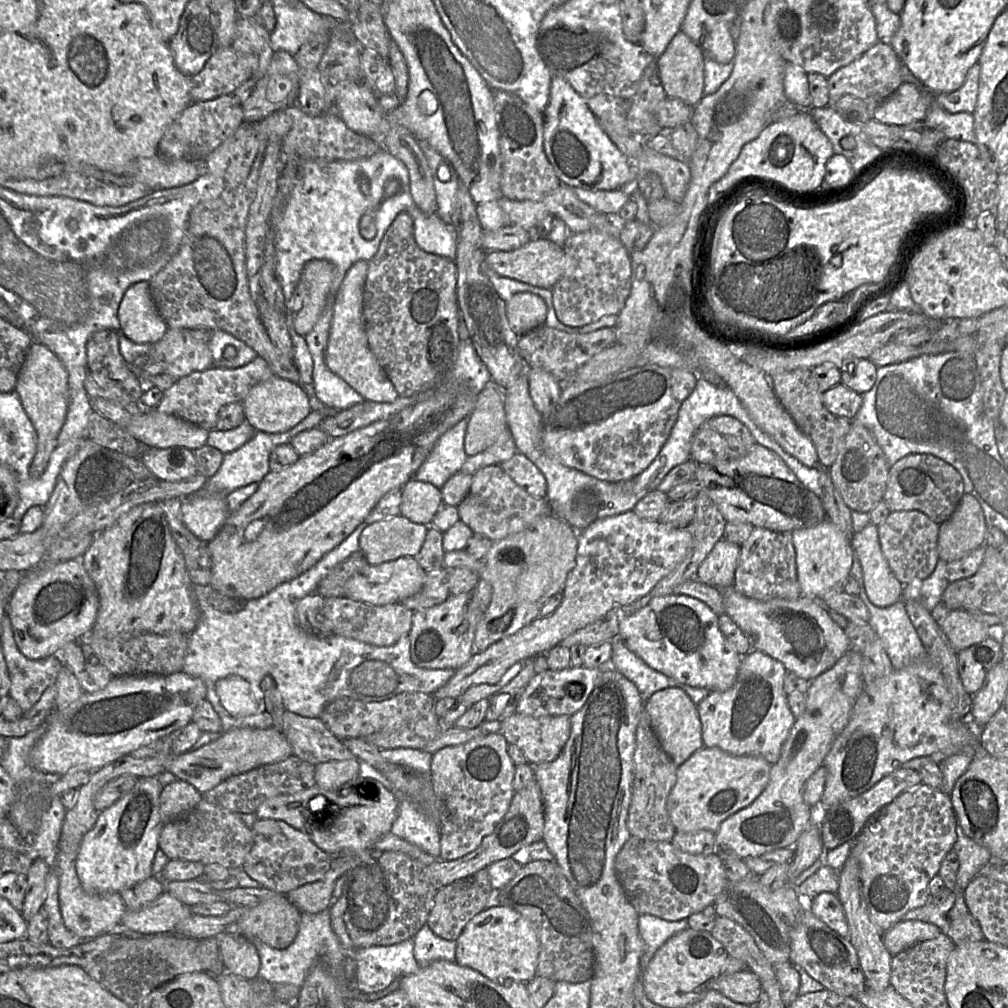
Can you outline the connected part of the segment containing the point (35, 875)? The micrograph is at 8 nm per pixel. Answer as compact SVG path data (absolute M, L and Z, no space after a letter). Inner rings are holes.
M37 858L32 862L26 874L25 896L20 913L27 922L42 909L48 871L49 866L46 861L42 858Z

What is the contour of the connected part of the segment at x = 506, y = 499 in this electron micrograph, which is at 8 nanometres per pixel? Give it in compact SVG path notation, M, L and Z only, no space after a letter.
M500 465L483 467L473 475L470 491L457 509L461 521L474 533L485 535L491 541L521 532L534 525L543 516L552 514L546 499L529 495Z

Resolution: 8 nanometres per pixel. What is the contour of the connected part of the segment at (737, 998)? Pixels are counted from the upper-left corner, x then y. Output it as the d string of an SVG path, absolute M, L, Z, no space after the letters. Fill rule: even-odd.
M751 970L733 974L720 974L710 983L714 989L733 1002L755 1007L761 994L759 977Z

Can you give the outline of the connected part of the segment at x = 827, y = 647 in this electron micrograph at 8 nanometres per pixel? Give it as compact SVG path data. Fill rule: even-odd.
M734 585L718 589L724 614L750 639L752 650L780 661L788 672L808 682L833 667L850 648L844 629L831 619L828 609L817 599L801 595L797 600L774 598L758 601L742 595Z

